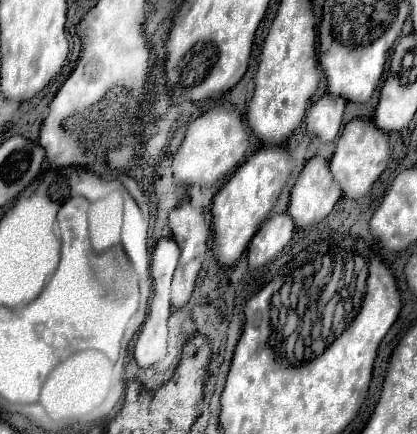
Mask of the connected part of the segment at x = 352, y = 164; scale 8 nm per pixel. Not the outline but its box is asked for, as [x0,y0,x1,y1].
[330,119,390,199]

